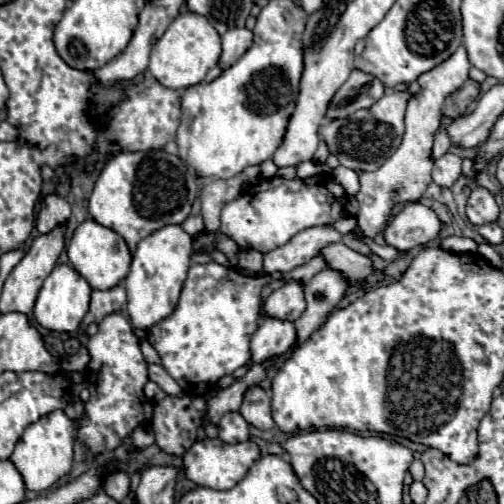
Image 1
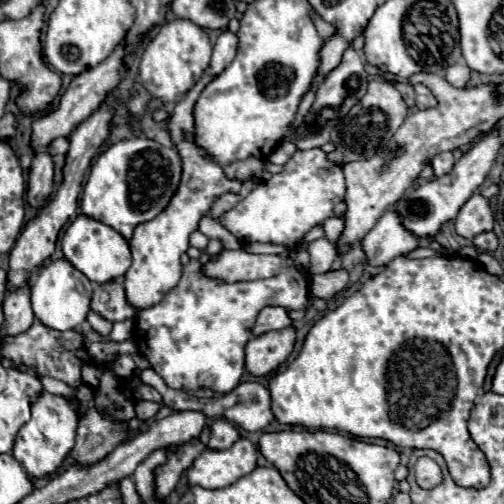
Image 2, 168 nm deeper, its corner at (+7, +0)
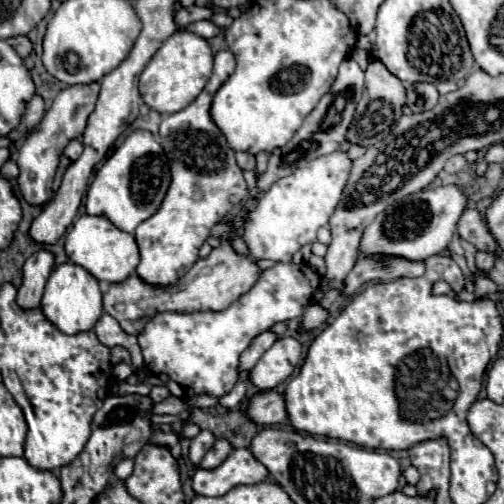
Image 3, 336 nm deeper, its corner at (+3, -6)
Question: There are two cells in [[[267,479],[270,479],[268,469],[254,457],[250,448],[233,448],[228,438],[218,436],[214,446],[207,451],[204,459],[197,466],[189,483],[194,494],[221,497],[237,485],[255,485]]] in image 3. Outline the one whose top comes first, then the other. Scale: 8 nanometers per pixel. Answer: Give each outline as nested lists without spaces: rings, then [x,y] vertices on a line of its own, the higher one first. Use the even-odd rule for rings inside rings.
[[[218,436],[214,446],[204,455],[204,459],[200,462],[199,467],[201,469],[215,469],[228,458],[231,451],[233,451],[233,445],[230,445],[230,440]]]
[[[233,448],[215,469],[197,466],[189,483],[194,494],[221,497],[237,485],[255,485],[267,479],[270,479],[268,469],[254,457],[250,448]]]

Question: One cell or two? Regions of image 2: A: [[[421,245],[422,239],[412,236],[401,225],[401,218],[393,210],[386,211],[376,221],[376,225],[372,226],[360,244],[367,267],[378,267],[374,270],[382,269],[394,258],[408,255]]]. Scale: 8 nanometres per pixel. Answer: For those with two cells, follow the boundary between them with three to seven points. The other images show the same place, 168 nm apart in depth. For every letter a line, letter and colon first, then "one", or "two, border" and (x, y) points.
A: one

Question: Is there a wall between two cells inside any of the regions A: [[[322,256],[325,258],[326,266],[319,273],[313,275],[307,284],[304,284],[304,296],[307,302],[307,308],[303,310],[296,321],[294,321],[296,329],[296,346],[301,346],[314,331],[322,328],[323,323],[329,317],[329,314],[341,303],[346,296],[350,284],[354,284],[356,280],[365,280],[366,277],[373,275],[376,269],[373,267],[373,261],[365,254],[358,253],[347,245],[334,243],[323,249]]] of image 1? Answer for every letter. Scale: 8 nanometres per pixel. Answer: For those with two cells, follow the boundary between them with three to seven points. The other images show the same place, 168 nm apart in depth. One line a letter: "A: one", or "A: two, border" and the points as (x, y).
A: two, border (326, 264), (338, 270), (350, 283)

